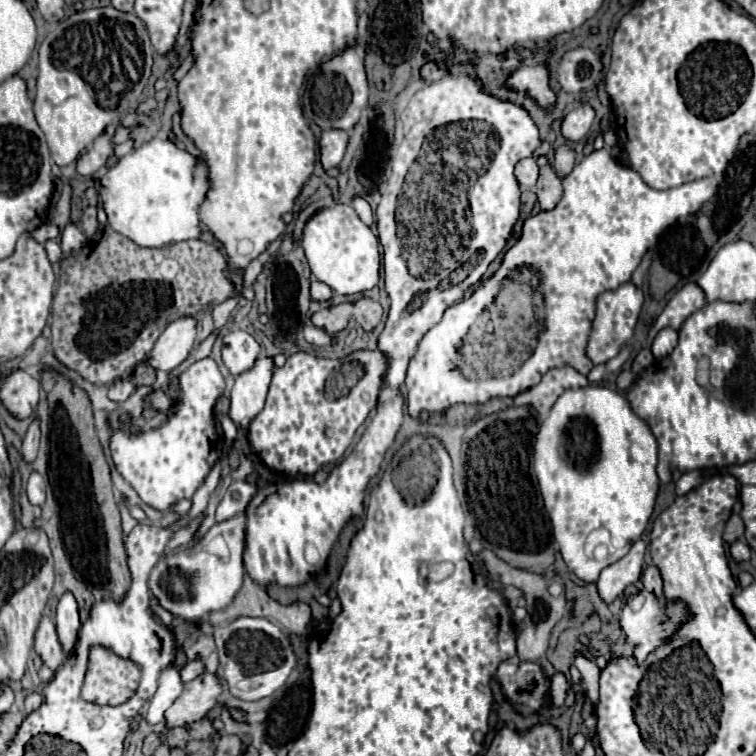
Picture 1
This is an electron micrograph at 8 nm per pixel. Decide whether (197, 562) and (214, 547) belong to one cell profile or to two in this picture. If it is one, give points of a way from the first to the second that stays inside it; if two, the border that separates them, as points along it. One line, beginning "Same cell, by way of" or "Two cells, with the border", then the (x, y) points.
Same cell, by way of (202, 550)

